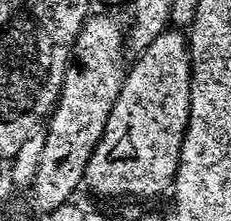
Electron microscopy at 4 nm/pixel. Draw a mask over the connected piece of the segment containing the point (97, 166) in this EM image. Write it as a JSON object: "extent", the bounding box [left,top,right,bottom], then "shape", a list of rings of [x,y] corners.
{"extent":[83,28,192,198],"shape":[[[169,28],[133,62],[136,63],[133,66],[131,63],[124,75],[124,86],[84,173],[83,185],[104,198],[156,198],[163,190],[165,193],[176,180],[180,149],[188,127],[192,61],[188,55],[187,37],[181,31]]]}

